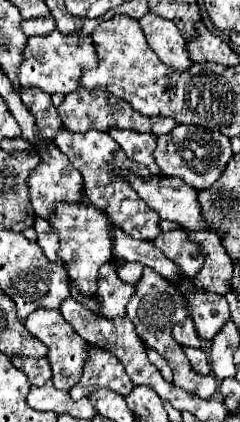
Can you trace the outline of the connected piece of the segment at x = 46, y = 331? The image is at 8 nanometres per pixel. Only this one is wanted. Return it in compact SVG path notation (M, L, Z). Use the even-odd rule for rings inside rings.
M35 310L27 320L25 328L39 338L47 348L49 348L49 364L53 368L53 384L55 388L69 392L69 390L79 382L81 372L83 372L83 362L87 358L87 342L71 328L71 324L65 322L59 310Z

